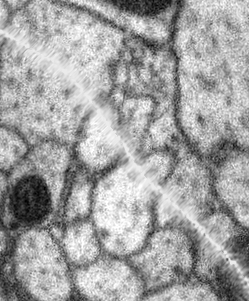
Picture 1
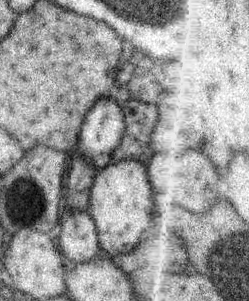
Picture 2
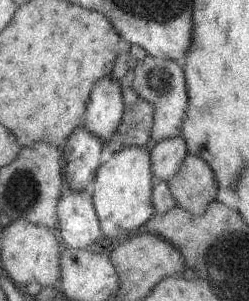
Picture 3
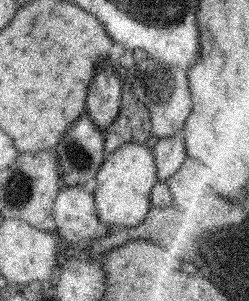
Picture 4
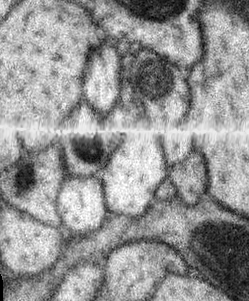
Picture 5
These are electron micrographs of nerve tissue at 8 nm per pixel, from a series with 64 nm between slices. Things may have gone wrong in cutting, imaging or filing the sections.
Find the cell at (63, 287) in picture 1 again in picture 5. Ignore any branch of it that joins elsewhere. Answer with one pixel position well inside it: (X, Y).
(26, 248)

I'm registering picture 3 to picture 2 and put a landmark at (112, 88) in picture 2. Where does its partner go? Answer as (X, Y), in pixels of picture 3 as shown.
(112, 83)

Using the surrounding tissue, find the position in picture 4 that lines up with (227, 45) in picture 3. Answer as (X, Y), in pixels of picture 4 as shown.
(225, 49)

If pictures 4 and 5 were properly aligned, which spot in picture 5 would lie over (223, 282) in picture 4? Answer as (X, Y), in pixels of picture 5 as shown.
(226, 287)

